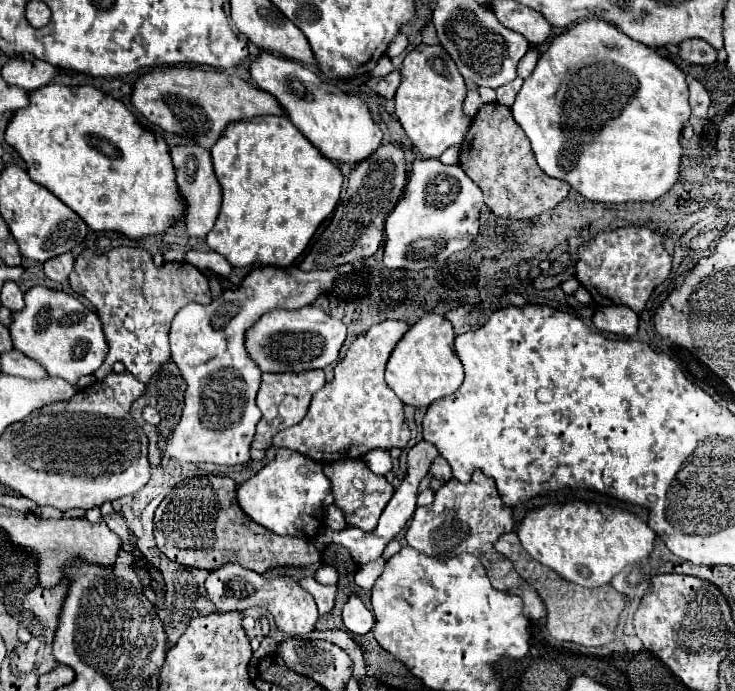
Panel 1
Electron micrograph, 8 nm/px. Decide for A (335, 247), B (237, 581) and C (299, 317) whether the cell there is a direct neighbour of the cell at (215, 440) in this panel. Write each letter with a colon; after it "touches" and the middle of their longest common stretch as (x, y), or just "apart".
A: touches (324, 269)
B: apart
C: touches (254, 322)

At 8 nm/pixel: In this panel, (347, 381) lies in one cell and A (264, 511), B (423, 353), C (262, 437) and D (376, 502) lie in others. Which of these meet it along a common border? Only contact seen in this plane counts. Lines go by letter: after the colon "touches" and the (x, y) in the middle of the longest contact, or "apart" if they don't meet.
A: touches (301, 454)
B: touches (385, 368)
C: touches (302, 419)
D: touches (343, 458)

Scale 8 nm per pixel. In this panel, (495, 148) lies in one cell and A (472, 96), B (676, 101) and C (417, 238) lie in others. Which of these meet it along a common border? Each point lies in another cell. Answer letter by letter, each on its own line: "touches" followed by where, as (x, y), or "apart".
A: touches (478, 111)
B: touches (534, 153)
C: touches (474, 182)

